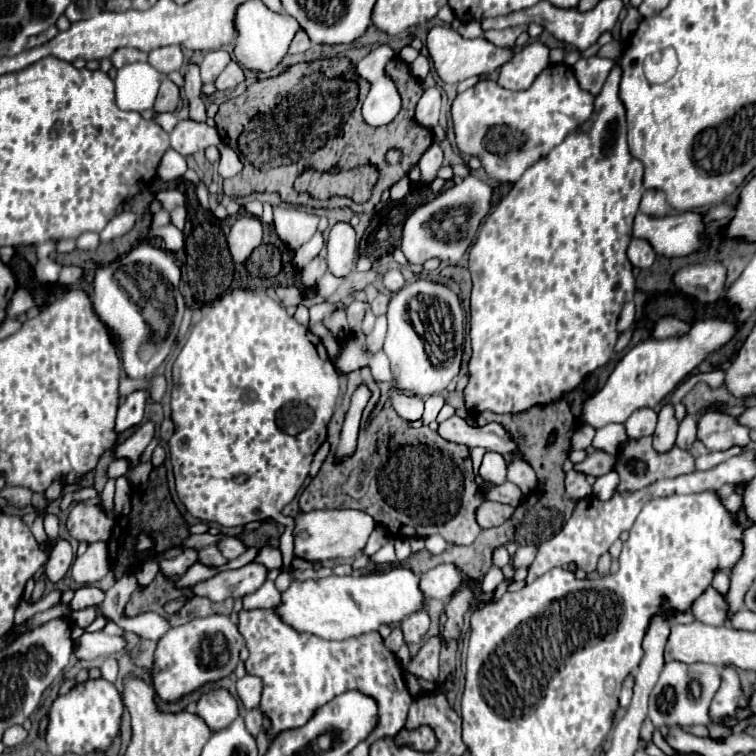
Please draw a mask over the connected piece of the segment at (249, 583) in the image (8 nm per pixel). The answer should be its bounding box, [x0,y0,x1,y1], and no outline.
[194,563,268,601]

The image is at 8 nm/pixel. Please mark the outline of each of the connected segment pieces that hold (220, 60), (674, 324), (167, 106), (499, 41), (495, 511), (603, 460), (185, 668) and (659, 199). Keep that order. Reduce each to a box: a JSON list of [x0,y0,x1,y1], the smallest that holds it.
[[200,49,230,83],[650,317,688,339],[154,77,180,113],[484,25,526,47],[478,501,514,527],[574,451,616,477],[152,615,244,703],[640,191,668,217]]

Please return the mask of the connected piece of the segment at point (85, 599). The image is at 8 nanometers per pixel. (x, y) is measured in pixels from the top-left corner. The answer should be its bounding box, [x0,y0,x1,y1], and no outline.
[70,587,104,609]

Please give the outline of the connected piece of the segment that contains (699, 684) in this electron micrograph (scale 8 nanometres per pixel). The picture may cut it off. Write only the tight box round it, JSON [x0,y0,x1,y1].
[648,661,720,737]

